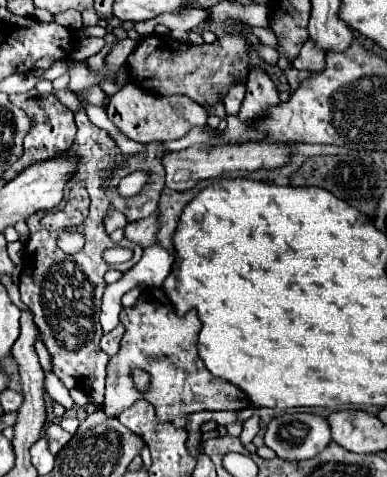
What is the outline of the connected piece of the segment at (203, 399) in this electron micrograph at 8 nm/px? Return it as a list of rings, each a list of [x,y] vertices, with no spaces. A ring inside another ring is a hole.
[[[148,287],[138,297],[136,305],[122,309],[120,323],[126,329],[120,341],[120,353],[110,359],[106,369],[102,409],[108,417],[118,417],[120,411],[128,409],[138,399],[152,403],[156,409],[156,419],[164,423],[172,423],[176,417],[188,417],[190,413],[204,409],[238,413],[250,407],[250,401],[242,389],[230,381],[212,377],[198,357],[197,339],[202,323],[196,310],[191,310],[184,317],[176,317],[164,291],[160,287]],[[134,368],[150,373],[150,387],[146,393],[138,393],[132,385],[130,376]]]

